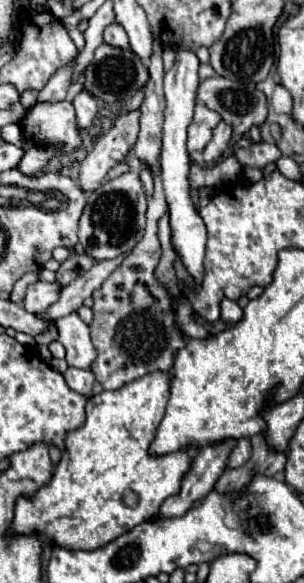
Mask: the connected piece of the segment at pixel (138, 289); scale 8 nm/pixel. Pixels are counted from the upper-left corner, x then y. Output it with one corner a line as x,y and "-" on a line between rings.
158,162
154,168
154,194
148,196
148,224
142,240
132,248
106,282
94,290
94,320
90,324
90,338
98,352
90,370
104,390
118,390
128,382
134,382
152,372
168,372
174,362
174,352
184,346
180,332
174,328
174,310
170,306
170,296
166,288
154,278
154,268
160,260
160,242
156,236
158,218
166,210
162,178
158,172

